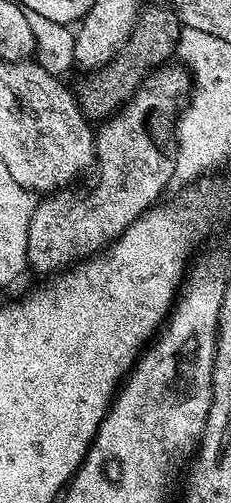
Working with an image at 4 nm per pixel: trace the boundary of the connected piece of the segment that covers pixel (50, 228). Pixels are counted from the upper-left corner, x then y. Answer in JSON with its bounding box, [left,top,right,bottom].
[26,63,193,275]

